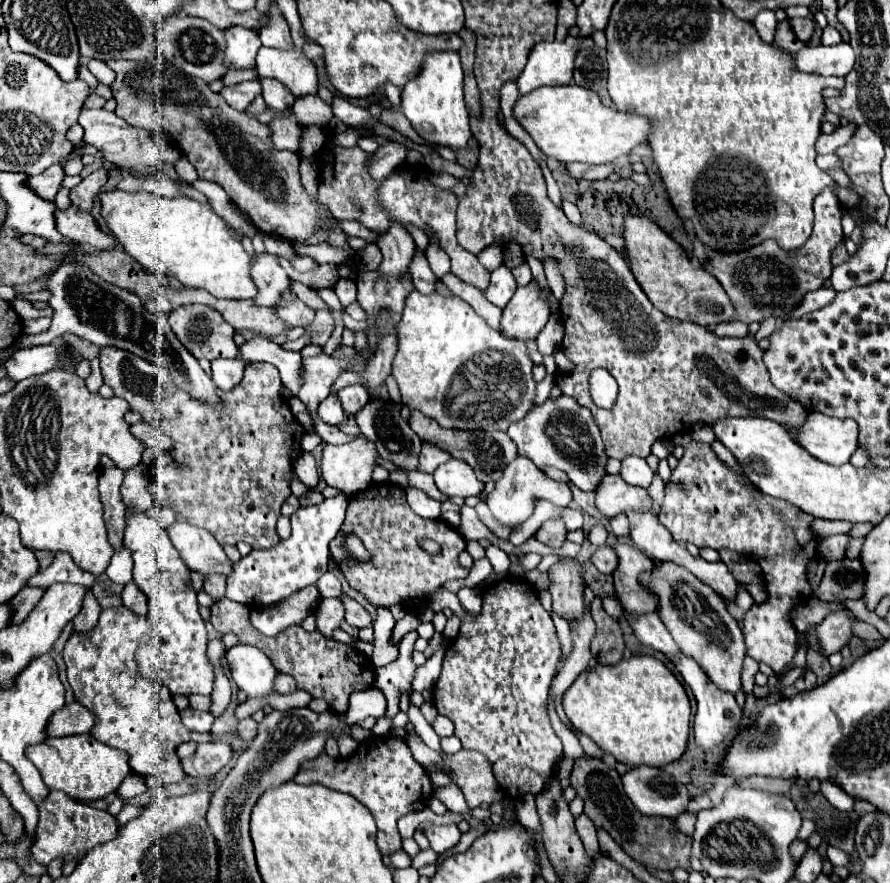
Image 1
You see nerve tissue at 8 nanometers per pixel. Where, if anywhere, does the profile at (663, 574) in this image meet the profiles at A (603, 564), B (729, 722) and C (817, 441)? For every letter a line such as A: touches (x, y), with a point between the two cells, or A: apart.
A: apart
B: touches (706, 674)
C: apart

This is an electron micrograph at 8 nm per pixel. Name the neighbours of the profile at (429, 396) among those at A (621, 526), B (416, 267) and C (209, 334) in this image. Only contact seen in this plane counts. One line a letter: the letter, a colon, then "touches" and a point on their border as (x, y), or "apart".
A: apart
B: touches (422, 292)
C: apart

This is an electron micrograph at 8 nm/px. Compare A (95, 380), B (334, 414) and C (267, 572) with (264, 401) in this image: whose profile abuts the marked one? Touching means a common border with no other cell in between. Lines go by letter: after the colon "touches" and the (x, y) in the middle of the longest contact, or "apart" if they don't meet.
A: touches (100, 369)
B: apart
C: touches (268, 549)

